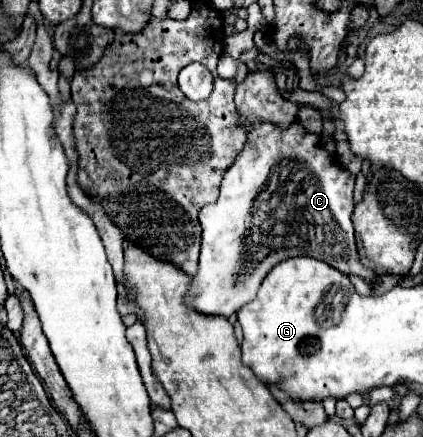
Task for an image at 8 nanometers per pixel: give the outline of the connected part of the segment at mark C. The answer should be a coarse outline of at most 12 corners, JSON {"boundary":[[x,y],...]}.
{"boundary":[[255,121],[201,209],[187,303],[229,317],[277,263],[375,285],[355,175],[297,121]]}

